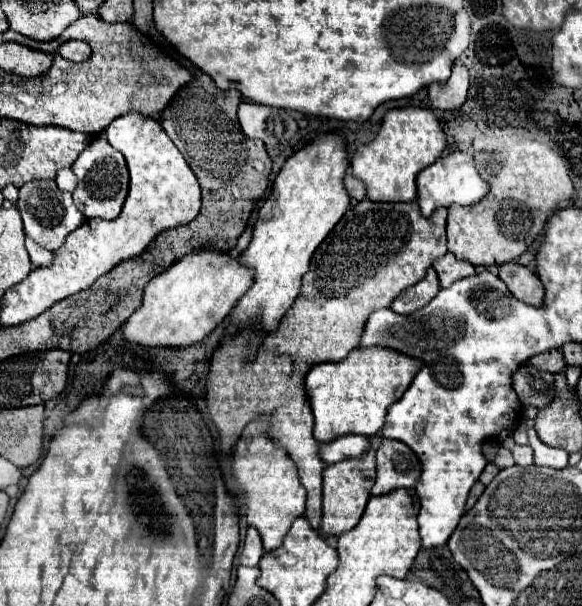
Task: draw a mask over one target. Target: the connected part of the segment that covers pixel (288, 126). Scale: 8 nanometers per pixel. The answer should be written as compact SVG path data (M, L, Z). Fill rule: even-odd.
M253 102L239 104L239 124L249 138L263 140L267 146L287 142L299 130L295 118L287 110L267 108Z

